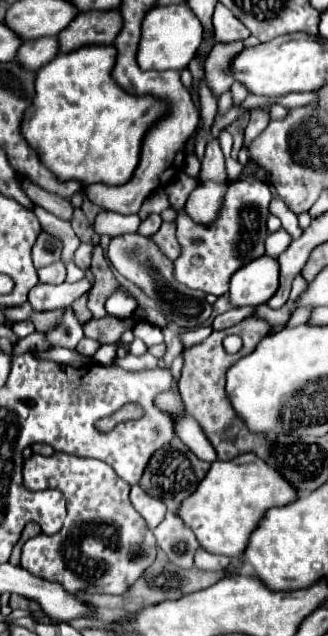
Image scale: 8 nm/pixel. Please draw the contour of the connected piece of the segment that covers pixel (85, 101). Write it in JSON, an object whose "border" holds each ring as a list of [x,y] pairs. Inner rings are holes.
{"border":[[[82,46],[82,50],[74,50],[70,54],[58,54],[52,62],[44,64],[38,74],[36,74],[36,80],[34,80],[34,98],[32,98],[32,106],[24,112],[24,118],[22,118],[22,136],[24,140],[28,142],[28,146],[38,154],[40,162],[56,176],[60,178],[60,182],[68,182],[68,180],[76,180],[80,182],[84,188],[90,186],[90,184],[106,184],[106,186],[120,186],[124,182],[128,182],[138,166],[138,158],[140,158],[140,146],[142,146],[142,138],[148,130],[148,126],[152,126],[154,120],[158,120],[162,114],[164,114],[164,102],[152,98],[152,96],[142,96],[142,98],[136,98],[128,92],[124,92],[112,78],[110,78],[110,70],[114,66],[114,46]]]}

